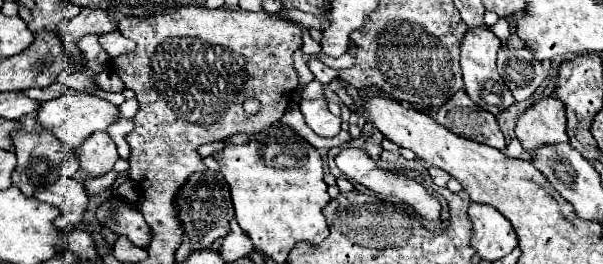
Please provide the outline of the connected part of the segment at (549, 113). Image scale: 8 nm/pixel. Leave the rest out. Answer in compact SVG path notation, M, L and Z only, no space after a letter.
M553 94L541 98L523 112L515 126L515 134L529 154L541 144L569 140L565 134L565 104L553 98Z

